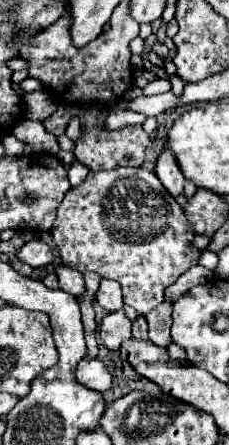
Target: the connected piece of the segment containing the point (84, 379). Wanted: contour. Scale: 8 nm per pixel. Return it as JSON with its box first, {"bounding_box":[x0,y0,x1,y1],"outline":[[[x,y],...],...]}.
{"bounding_box":[75,356,113,392],"outline":[[[87,356],[77,364],[75,378],[83,386],[87,386],[91,390],[97,390],[97,392],[105,392],[111,386],[111,382],[113,382],[113,376],[109,374],[109,370],[105,368],[103,362],[97,360],[97,358],[91,360]]]}

